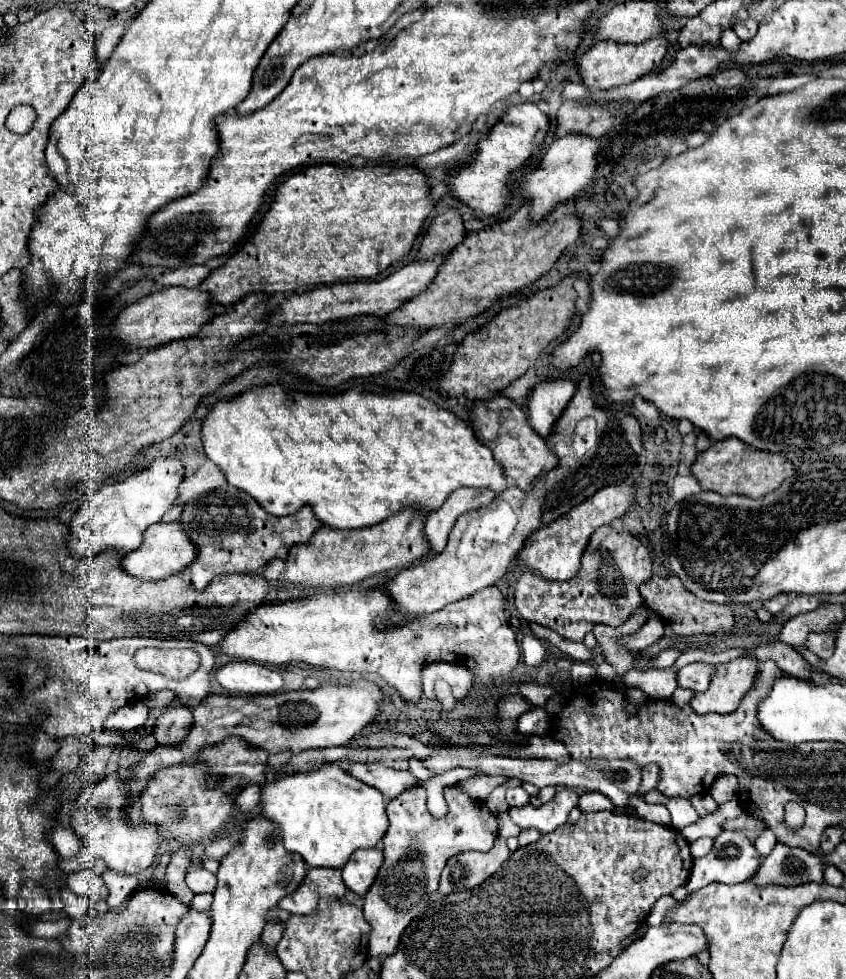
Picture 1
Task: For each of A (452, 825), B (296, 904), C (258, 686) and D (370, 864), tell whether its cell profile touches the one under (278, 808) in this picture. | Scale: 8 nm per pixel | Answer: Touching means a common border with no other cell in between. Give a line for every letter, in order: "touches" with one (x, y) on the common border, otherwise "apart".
A: touches (387, 823)
B: touches (325, 867)
C: apart
D: touches (356, 850)

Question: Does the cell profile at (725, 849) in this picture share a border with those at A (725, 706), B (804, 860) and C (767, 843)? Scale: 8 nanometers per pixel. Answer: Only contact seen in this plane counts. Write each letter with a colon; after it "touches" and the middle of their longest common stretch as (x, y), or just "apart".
A: apart
B: touches (759, 867)
C: touches (756, 848)

